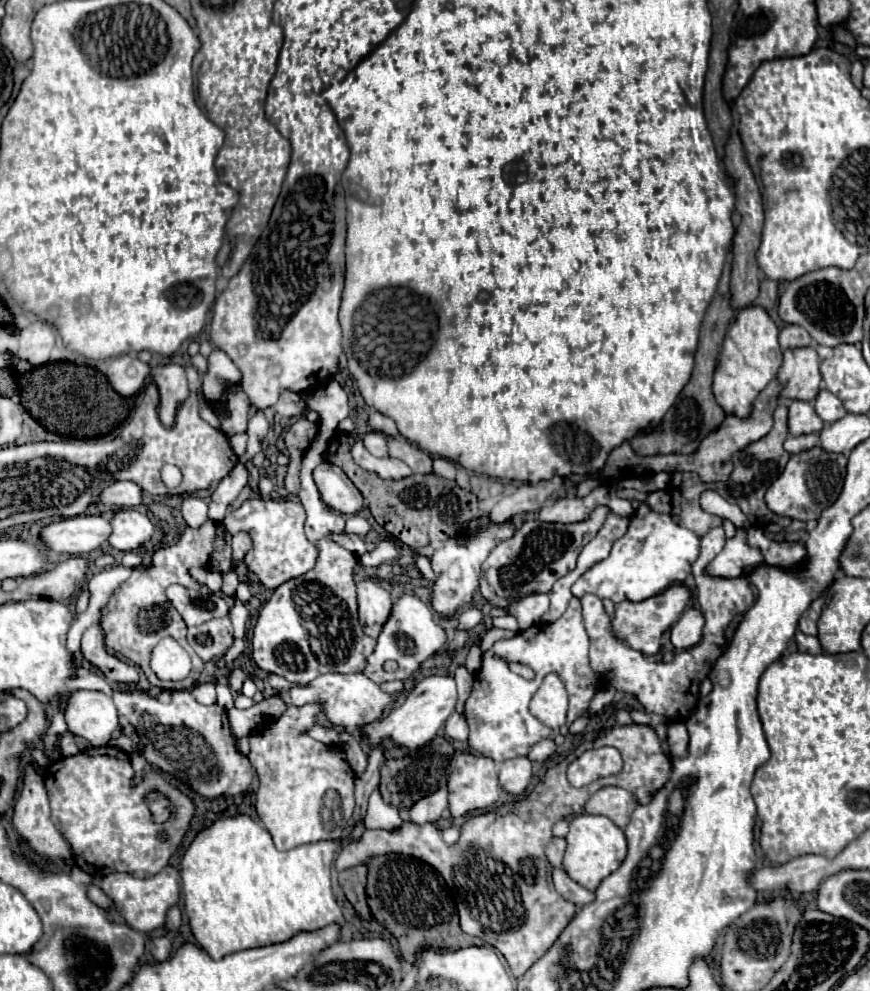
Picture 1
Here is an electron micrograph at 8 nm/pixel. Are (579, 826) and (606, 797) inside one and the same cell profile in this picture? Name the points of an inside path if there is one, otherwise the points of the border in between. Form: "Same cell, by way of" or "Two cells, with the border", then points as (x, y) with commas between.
Two cells, with the border (583, 812), (589, 813), (590, 815), (603, 815), (604, 817), (608, 817), (608, 819), (611, 819), (618, 827), (620, 827), (620, 829), (624, 830)

